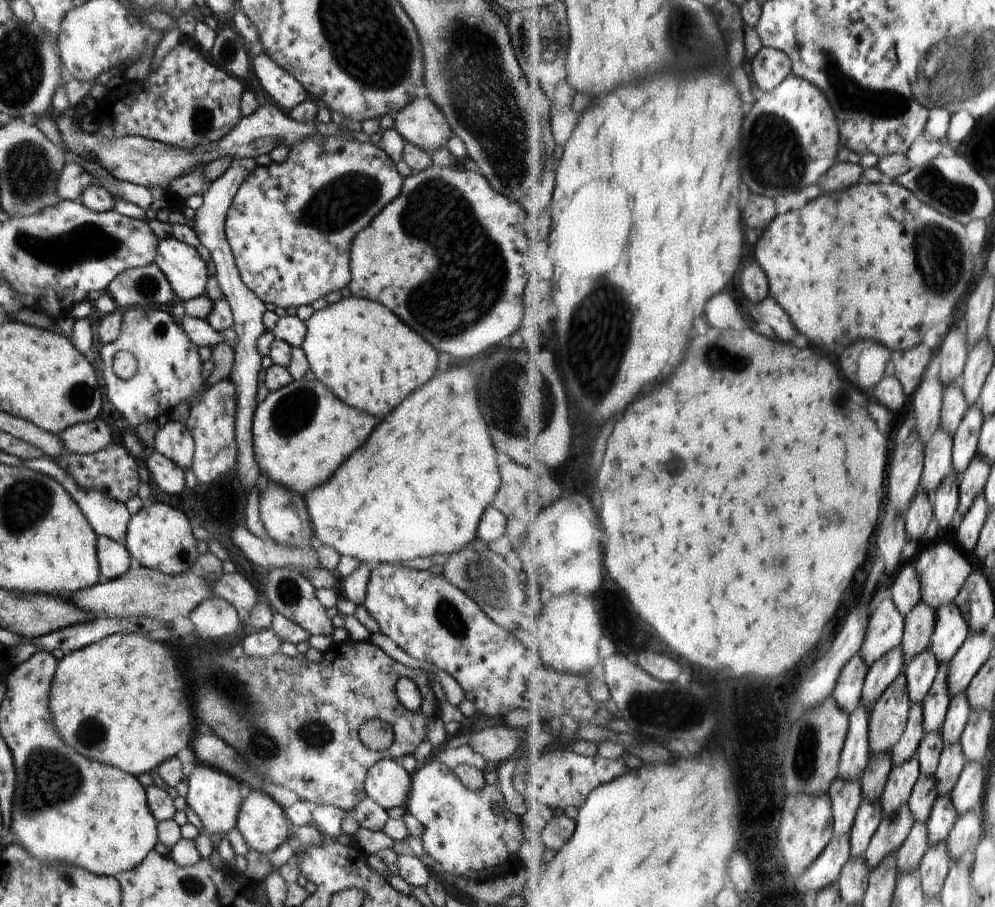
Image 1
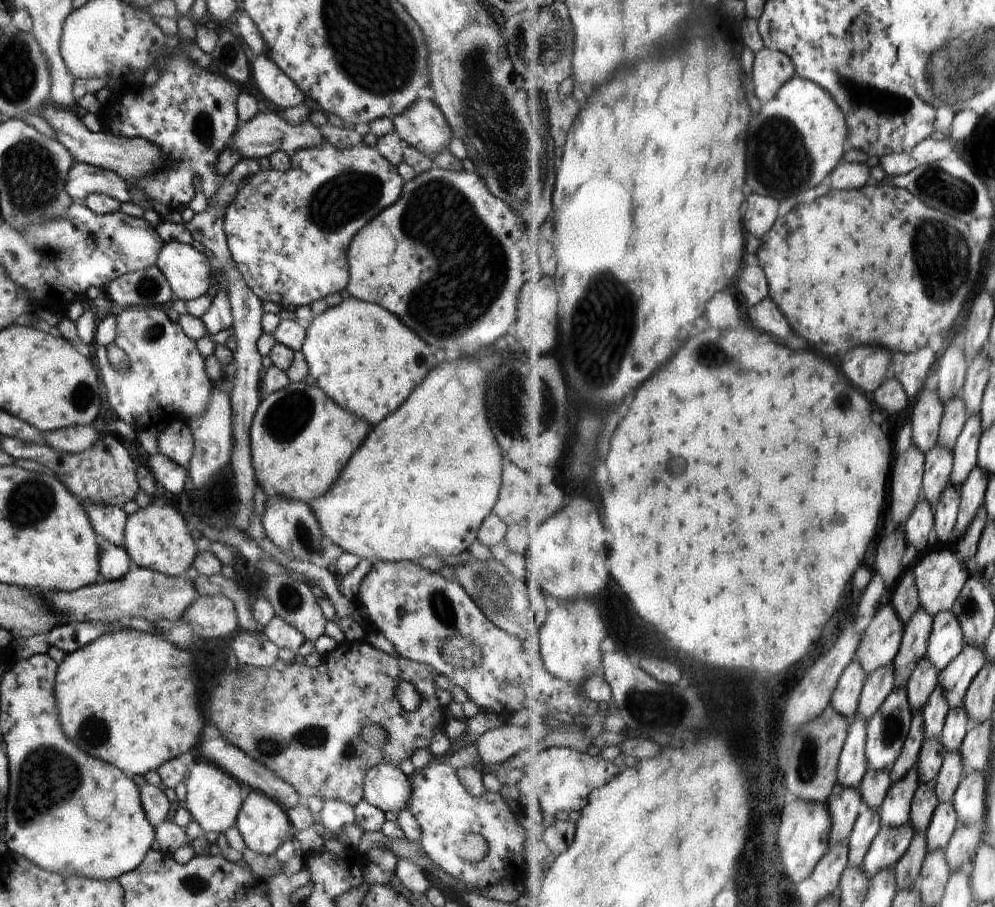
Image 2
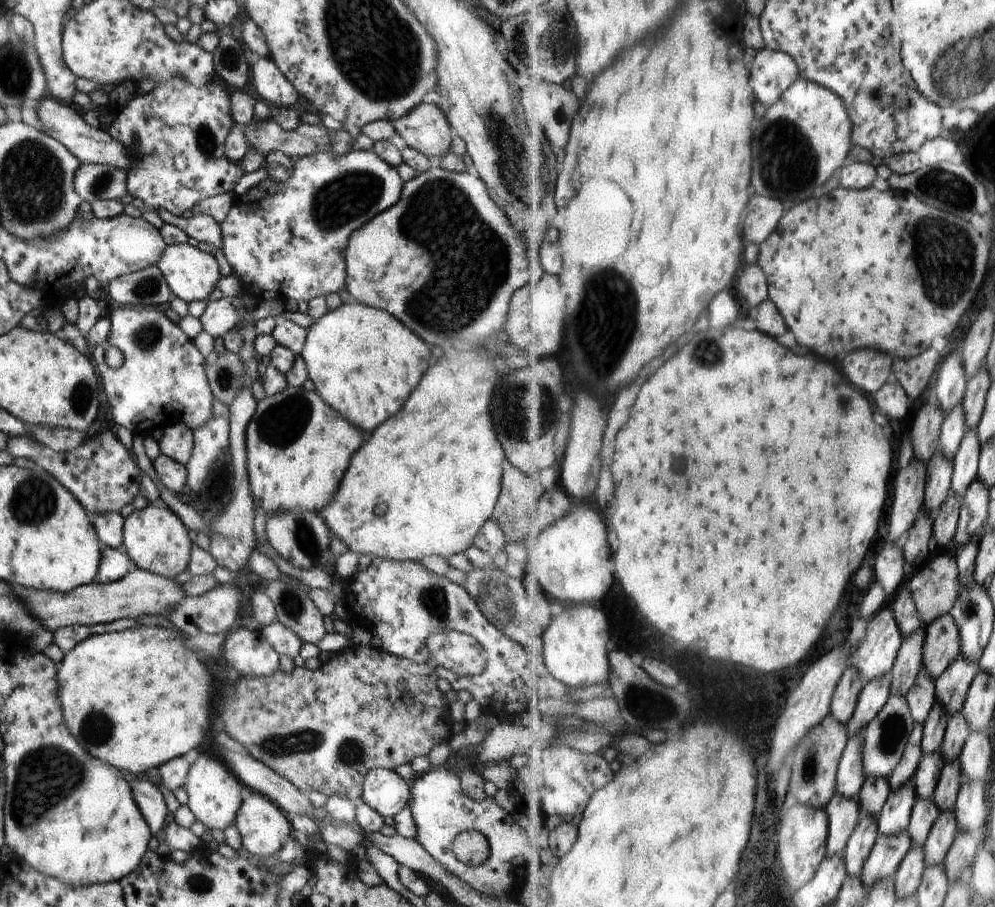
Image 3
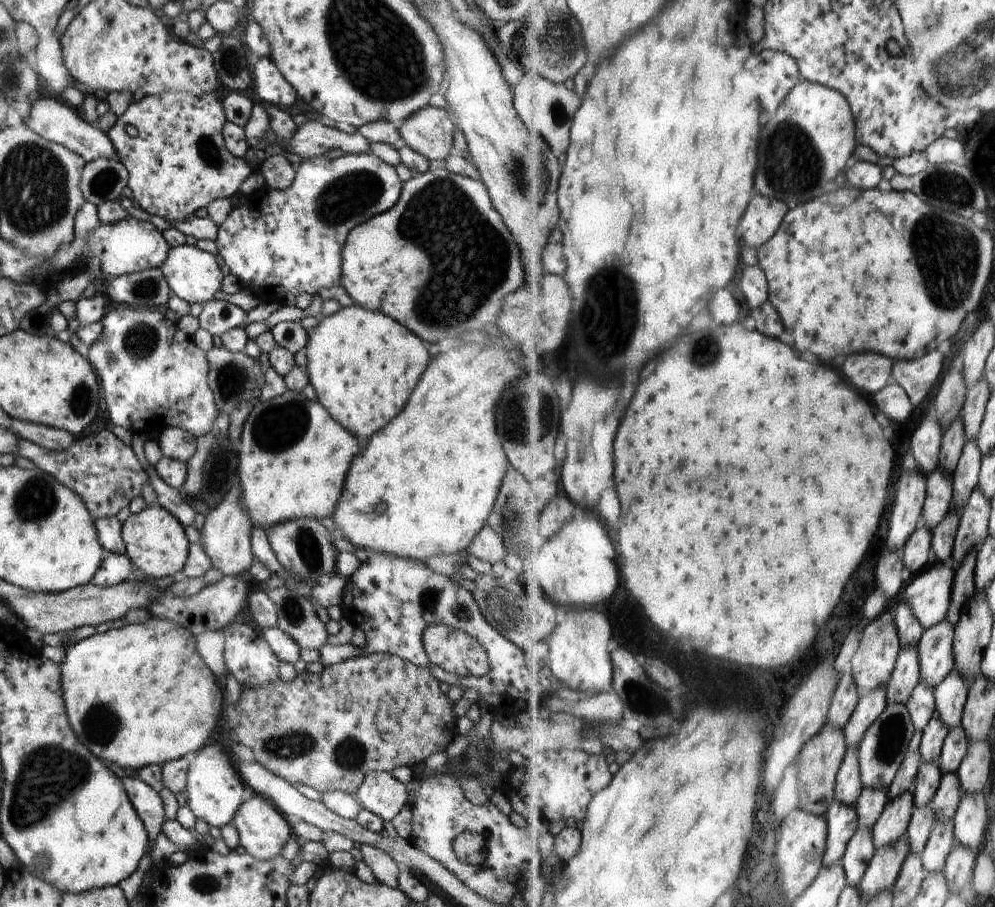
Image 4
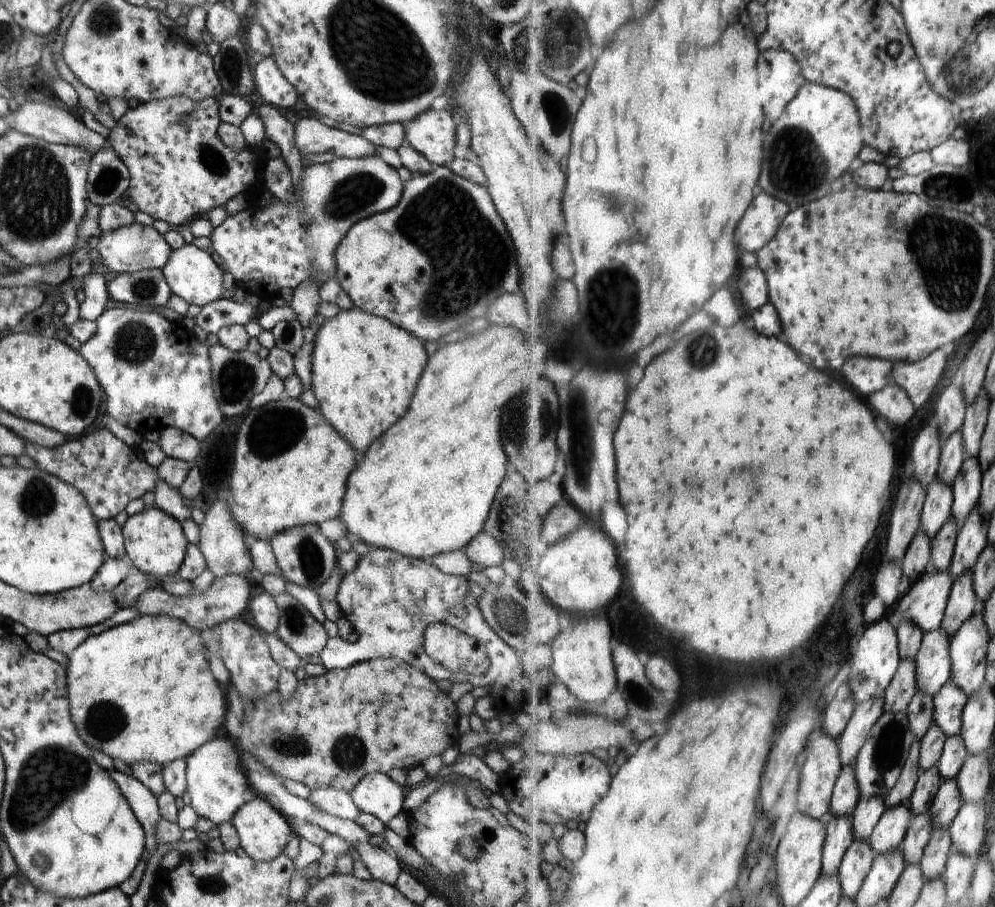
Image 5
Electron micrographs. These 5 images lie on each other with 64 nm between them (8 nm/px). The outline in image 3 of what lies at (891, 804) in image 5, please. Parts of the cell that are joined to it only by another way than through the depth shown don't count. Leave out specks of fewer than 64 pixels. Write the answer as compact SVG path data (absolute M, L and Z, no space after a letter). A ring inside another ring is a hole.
M917 724L910 739L906 754L896 768L895 773L891 776L890 782L894 791L900 787L906 786L916 776L920 763L924 758L923 740L925 737L925 726Z

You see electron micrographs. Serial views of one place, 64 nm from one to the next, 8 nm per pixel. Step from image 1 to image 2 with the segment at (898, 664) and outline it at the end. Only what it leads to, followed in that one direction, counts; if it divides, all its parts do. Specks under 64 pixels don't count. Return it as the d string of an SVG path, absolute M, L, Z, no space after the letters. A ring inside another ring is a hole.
M895 664L892 667L878 669L878 672L870 675L861 698L859 716L870 722L890 698L896 687Z

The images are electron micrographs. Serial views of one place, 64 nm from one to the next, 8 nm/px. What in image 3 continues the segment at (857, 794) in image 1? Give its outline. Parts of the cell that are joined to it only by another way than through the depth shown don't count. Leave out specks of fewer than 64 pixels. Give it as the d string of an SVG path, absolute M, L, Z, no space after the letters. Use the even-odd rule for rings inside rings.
M838 793L826 810L830 815L829 856L844 853L862 820L862 806Z

